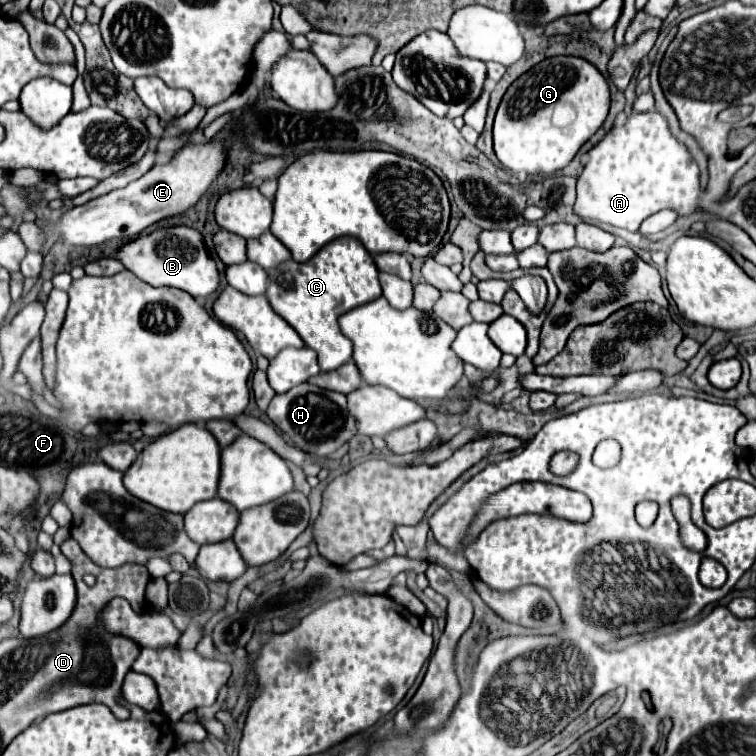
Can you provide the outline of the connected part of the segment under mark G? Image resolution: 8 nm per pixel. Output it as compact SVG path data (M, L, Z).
M571 55L543 59L507 89L493 125L495 155L513 173L553 175L569 165L581 145L603 125L609 105L609 83L595 65Z

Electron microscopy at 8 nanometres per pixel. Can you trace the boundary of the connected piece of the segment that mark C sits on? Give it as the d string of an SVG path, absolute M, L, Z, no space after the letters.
M337 237L335 241L319 249L319 253L311 257L311 261L297 263L289 259L279 267L269 269L267 275L269 285L265 295L273 311L283 317L293 329L297 329L305 345L317 353L321 371L333 371L345 365L351 359L353 345L341 333L337 317L353 307L381 297L381 285L377 279L379 271L371 253L361 245L361 241L355 237Z

